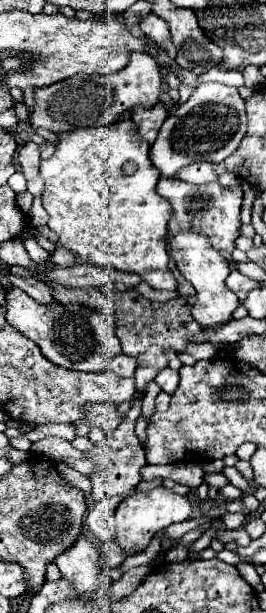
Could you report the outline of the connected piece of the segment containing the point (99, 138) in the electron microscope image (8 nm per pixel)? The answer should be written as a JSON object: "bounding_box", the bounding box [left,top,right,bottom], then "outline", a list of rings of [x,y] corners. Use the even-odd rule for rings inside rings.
{"bounding_box":[40,119,176,291],"outline":[[[130,119],[108,127],[88,127],[64,133],[56,145],[56,153],[40,163],[40,175],[46,181],[42,205],[50,215],[48,227],[60,235],[60,245],[72,251],[82,263],[132,271],[158,291],[176,291],[176,279],[168,269],[166,251],[166,227],[172,213],[170,203],[156,191],[160,173],[152,165],[148,149],[150,145],[136,133],[136,125]],[[128,161],[136,163],[134,175],[122,175],[122,165]]]}

